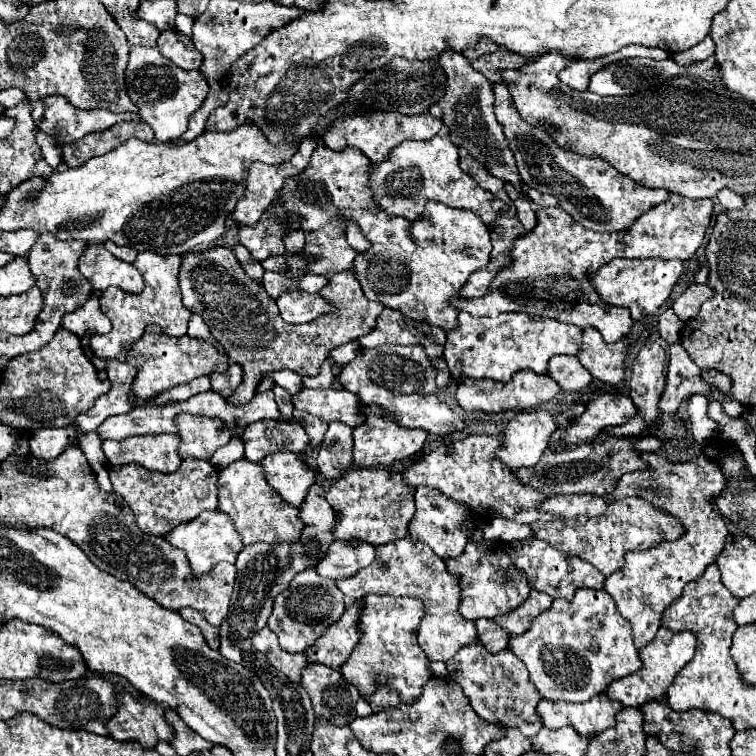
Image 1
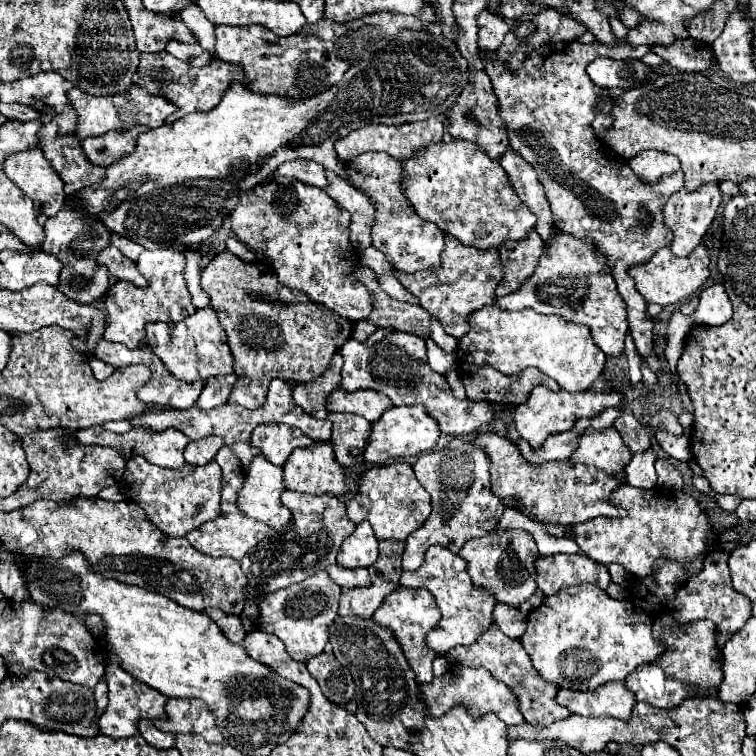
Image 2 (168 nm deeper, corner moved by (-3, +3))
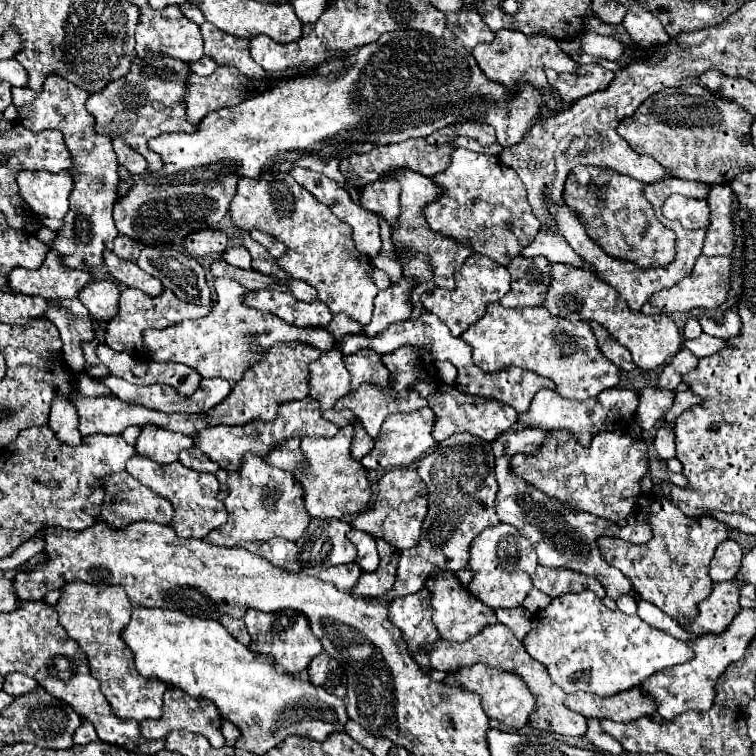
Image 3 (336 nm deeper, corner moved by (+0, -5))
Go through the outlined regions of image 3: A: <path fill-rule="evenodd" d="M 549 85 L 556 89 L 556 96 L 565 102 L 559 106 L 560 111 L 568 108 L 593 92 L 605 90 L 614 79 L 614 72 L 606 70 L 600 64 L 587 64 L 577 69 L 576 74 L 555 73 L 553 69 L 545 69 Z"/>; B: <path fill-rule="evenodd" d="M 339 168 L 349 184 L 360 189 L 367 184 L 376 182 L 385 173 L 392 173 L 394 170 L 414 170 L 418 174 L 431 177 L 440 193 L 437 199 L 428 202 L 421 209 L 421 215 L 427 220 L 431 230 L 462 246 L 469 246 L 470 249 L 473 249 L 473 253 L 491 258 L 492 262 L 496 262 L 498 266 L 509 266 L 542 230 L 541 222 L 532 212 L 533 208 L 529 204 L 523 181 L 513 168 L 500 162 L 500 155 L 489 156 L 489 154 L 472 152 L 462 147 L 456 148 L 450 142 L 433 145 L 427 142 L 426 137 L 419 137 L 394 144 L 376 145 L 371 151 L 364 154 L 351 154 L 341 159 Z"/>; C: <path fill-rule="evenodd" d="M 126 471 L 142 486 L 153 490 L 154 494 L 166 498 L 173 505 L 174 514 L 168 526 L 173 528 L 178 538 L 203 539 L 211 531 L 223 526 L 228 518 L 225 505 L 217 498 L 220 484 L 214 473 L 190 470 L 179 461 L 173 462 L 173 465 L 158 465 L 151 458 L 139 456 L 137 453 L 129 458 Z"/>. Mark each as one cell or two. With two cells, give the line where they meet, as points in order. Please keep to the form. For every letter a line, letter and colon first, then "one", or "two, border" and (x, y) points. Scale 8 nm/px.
A: one
B: two, border (454, 147), (450, 151), (449, 163), (446, 167), (431, 177)
C: one

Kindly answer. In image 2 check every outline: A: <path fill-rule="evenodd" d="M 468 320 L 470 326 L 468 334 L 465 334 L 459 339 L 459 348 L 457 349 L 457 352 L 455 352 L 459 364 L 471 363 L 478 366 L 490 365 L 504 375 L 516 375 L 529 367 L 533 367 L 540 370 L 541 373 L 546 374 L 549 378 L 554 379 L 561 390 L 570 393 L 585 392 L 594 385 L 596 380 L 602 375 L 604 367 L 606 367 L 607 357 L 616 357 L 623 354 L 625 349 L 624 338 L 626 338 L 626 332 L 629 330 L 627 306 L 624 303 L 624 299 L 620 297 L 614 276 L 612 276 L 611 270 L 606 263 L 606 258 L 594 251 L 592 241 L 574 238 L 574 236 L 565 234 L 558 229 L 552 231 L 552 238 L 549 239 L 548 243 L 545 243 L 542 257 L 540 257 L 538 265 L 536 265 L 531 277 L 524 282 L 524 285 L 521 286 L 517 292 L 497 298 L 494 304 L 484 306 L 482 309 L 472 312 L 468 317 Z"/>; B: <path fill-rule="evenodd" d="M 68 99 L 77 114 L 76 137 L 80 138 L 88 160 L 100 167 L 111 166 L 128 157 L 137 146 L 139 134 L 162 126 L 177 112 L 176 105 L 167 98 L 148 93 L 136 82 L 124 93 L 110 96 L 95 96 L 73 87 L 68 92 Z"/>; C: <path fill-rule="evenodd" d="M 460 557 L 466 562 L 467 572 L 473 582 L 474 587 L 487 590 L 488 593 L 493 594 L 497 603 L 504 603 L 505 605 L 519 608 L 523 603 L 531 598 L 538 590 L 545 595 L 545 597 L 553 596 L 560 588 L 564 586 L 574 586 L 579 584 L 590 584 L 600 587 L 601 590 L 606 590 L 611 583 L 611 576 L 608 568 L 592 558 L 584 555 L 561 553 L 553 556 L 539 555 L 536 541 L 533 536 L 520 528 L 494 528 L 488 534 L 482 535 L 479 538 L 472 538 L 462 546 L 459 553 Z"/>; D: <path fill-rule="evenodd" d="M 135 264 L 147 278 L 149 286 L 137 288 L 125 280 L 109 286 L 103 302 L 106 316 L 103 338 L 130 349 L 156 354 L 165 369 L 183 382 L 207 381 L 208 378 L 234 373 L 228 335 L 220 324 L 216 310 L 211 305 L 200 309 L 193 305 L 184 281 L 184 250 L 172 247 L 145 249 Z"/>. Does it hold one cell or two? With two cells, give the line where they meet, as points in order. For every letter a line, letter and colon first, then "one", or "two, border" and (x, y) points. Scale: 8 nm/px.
A: two, border (495, 302), (506, 309), (531, 307), (539, 313), (559, 315), (584, 324), (607, 356)
B: two, border (148, 128), (138, 124), (130, 129), (111, 130), (80, 140)
C: two, border (538, 554), (534, 562), (535, 582), (538, 589)
D: two, border (196, 311), (178, 321), (151, 321), (144, 328), (144, 336), (138, 346), (139, 348)

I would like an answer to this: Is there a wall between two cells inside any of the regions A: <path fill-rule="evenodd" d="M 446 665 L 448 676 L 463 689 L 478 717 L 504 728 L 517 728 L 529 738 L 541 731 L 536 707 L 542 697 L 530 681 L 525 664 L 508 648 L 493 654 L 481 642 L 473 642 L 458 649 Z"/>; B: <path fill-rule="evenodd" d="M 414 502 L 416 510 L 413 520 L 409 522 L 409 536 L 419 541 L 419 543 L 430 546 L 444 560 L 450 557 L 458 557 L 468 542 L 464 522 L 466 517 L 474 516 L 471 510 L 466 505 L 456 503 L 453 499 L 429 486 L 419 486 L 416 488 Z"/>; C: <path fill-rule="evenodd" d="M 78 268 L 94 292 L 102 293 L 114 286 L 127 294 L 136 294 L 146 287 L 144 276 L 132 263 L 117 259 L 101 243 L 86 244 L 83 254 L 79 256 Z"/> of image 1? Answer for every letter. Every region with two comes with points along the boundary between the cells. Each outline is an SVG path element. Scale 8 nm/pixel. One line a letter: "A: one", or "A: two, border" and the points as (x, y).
A: one
B: one
C: one

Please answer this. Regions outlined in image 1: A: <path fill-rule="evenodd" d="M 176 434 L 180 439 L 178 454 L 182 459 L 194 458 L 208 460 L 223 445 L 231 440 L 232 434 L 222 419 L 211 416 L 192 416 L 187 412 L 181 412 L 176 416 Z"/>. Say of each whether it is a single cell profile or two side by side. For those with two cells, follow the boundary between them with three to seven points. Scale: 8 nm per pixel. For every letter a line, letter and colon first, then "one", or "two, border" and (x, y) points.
A: one

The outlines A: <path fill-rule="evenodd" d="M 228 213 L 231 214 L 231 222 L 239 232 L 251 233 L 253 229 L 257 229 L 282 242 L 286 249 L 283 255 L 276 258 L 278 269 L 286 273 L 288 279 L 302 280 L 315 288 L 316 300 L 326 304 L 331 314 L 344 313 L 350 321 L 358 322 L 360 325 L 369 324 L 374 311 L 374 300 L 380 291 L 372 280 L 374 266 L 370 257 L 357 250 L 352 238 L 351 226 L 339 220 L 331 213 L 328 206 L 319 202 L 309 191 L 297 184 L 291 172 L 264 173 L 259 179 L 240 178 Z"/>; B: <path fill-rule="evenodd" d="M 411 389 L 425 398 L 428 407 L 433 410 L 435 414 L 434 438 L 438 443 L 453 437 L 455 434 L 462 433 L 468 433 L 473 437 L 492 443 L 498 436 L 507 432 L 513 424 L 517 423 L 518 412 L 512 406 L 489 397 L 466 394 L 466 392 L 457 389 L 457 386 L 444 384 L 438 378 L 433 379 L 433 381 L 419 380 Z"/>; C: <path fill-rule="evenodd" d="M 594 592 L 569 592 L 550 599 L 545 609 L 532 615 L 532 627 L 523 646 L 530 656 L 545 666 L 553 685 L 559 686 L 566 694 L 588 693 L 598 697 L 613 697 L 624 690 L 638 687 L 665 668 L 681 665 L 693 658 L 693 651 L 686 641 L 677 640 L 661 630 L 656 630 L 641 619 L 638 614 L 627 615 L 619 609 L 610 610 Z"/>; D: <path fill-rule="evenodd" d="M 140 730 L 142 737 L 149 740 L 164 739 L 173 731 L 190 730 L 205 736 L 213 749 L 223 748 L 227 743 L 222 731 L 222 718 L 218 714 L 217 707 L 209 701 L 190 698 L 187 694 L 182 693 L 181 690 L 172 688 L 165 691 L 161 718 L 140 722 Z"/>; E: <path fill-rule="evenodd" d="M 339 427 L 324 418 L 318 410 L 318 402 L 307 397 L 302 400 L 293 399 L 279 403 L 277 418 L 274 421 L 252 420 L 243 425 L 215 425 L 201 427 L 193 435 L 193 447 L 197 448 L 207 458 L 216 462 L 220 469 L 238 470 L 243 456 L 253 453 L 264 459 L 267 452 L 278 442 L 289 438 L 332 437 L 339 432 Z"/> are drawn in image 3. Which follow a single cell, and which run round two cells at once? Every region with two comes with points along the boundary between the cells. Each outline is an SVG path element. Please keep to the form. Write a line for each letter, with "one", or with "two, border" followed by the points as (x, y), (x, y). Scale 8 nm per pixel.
A: one
B: one
C: one
D: one
E: one

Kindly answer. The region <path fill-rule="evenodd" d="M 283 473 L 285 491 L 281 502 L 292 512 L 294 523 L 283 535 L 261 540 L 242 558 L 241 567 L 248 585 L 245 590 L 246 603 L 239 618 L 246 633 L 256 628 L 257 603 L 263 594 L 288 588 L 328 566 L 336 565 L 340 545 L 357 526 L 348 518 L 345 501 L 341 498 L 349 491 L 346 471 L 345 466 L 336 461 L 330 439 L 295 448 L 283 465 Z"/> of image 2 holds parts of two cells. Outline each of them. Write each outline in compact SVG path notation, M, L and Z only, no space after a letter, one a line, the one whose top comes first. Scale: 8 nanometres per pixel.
M330 439L325 442L315 442L308 447L295 448L292 454L283 465L284 485L285 491L291 490L293 492L301 492L312 494L315 496L322 496L323 494L332 494L334 497L341 499L344 495L348 494L348 487L346 481L345 466L336 461L333 444Z
M288 490L282 493L281 502L292 512L293 526L287 528L283 535L261 540L245 554L241 561L248 585L245 590L246 603L239 618L242 619L246 633L256 628L257 603L263 594L288 588L320 570L325 570L328 566L336 565L340 545L357 526L348 518L345 501L332 494L315 496Z

